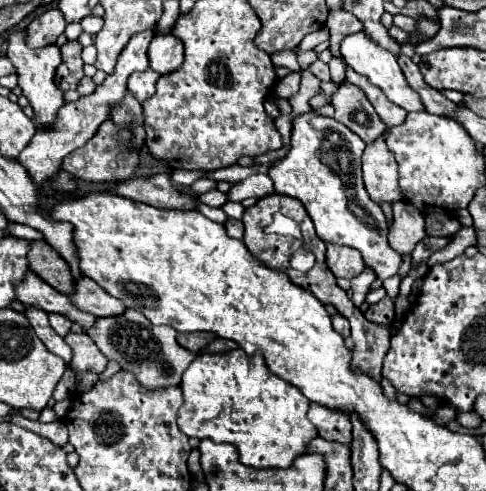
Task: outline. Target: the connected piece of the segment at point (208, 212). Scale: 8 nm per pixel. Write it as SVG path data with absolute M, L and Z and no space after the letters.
M196 202L196 210L202 212L206 218L210 218L210 220L214 220L214 222L220 222L220 224L224 224L226 218L228 218L220 208L212 208L212 206L206 206L206 204L202 204L202 202Z

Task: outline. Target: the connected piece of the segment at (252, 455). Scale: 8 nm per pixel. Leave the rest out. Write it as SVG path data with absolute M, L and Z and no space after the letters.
M244 350L222 354L198 354L182 374L184 406L180 408L178 426L186 436L210 438L214 442L232 442L240 452L240 462L252 468L288 468L292 460L306 452L306 444L318 436L316 426L306 418L308 398L290 382L270 372L260 352L248 356Z

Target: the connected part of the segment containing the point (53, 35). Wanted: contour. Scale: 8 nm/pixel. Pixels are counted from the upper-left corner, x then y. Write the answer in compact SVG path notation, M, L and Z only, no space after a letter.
M48 8L40 16L36 16L28 26L28 44L32 48L40 48L46 44L54 44L56 38L64 32L66 20L58 8Z

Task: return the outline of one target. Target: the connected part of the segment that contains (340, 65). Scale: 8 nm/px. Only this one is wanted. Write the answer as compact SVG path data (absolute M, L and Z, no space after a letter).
M332 56L332 60L328 62L330 66L330 74L332 74L332 82L344 82L344 70L346 70L346 64L340 56Z

